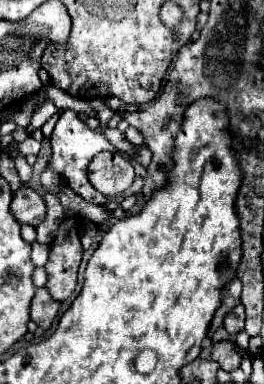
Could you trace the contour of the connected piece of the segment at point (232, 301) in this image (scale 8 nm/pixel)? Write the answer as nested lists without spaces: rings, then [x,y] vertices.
[[[232,280],[232,284],[228,284],[228,288],[226,288],[226,296],[224,296],[224,302],[222,302],[222,306],[216,310],[214,320],[212,320],[210,324],[206,338],[210,338],[210,335],[214,333],[218,327],[222,326],[224,316],[226,316],[236,304],[240,304],[240,290],[242,290],[240,280]]]

